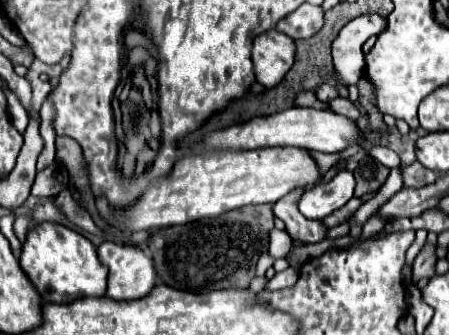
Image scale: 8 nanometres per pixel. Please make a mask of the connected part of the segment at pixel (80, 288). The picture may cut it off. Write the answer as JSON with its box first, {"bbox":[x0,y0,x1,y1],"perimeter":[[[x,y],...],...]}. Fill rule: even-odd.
{"bbox":[21,222,107,302],"perimeter":[[[39,222],[31,228],[23,242],[21,268],[27,278],[35,284],[45,302],[73,302],[87,296],[105,296],[107,290],[107,268],[99,262],[95,246],[79,232],[59,222]]]}

